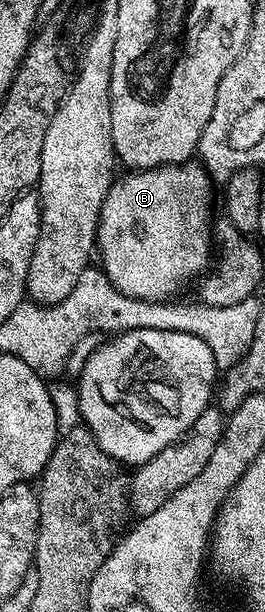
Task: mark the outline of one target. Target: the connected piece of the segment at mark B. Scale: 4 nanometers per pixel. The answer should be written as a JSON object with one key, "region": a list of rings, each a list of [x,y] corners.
{"region":[[[193,160],[126,175],[126,178],[118,177],[110,186],[99,212],[95,250],[99,258],[101,254],[100,269],[119,292],[129,297],[149,302],[176,299],[176,294],[192,278],[200,279],[206,273],[211,262],[211,243],[215,238],[212,206],[214,179],[210,178],[204,166]]]}

